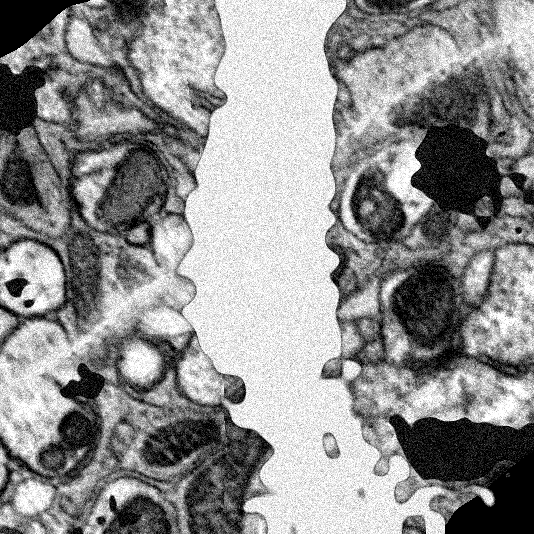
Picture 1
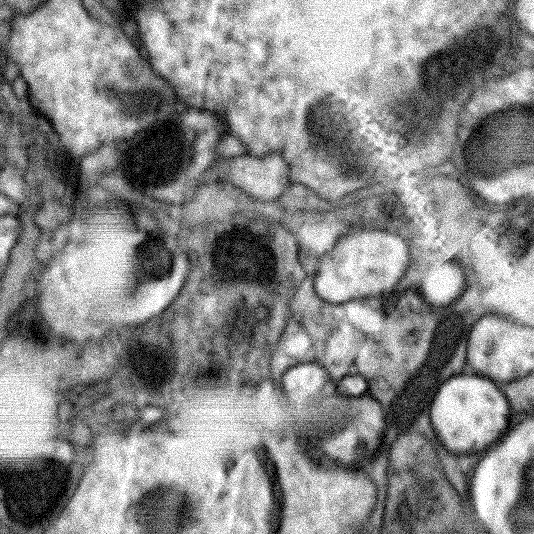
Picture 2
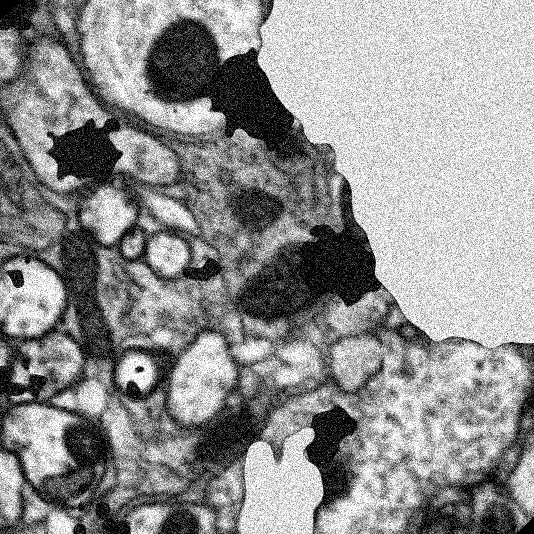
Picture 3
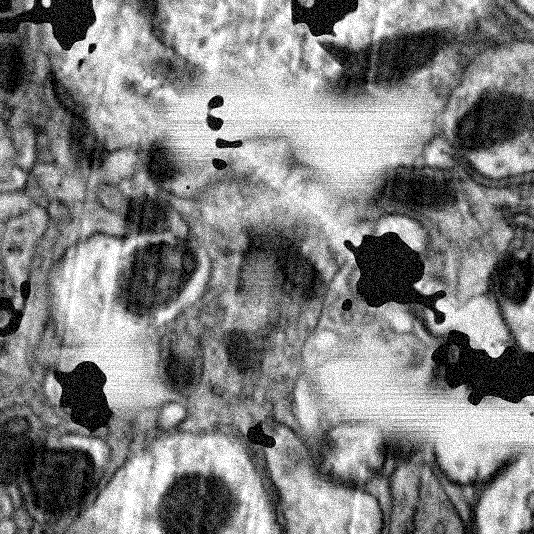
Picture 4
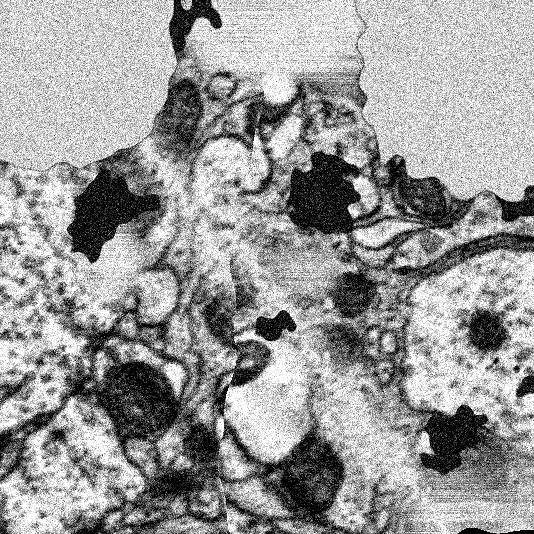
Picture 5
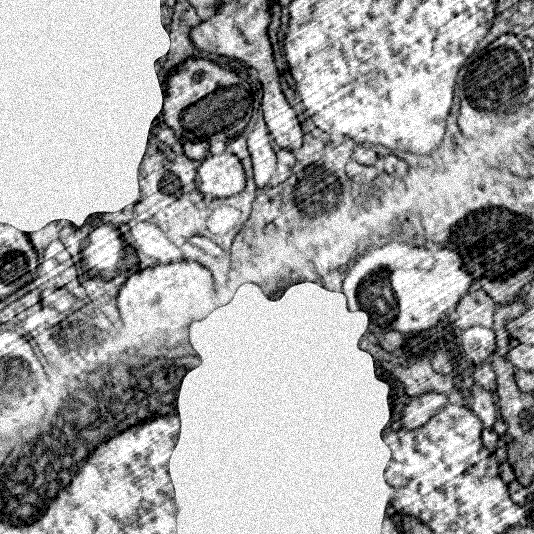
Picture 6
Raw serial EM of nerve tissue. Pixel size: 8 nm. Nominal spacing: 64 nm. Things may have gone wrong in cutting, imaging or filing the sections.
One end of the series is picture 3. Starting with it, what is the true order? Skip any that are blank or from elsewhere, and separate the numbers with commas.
3, 4, 2, 5, 6, 1

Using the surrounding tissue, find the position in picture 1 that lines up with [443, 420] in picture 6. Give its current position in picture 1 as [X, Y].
[502, 267]

